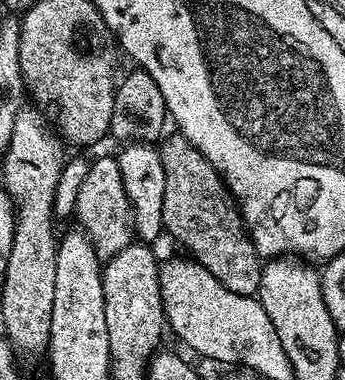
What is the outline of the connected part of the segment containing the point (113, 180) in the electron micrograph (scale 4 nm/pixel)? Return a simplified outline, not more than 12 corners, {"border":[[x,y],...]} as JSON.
{"border":[[117,157],[93,159],[73,217],[102,260],[135,237]]}

